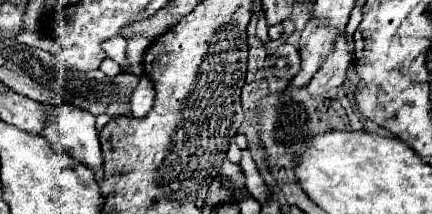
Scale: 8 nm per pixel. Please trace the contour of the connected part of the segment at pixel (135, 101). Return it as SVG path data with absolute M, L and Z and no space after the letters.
M141 77L139 87L131 93L129 115L135 119L143 119L149 113L149 109L153 107L153 95L155 95L155 91L153 91L151 81L147 77Z

